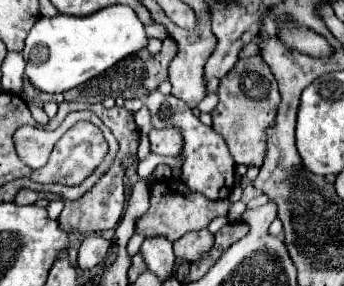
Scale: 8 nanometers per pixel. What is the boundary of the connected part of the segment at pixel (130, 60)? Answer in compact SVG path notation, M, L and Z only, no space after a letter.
M164 38L164 46L162 46L162 52L160 52L158 56L150 56L148 50L142 50L140 54L136 52L134 56L128 56L128 58L120 60L116 66L112 66L112 68L106 70L104 74L88 80L86 84L76 86L76 88L60 94L41 92L24 77L23 95L21 96L23 100L36 102L36 104L40 104L40 106L43 106L44 102L50 100L56 100L56 102L70 100L70 102L96 104L96 102L102 102L104 96L114 96L114 98L122 96L124 100L128 100L128 98L144 98L144 96L148 96L148 92L156 90L164 80L168 80L168 64L170 64L172 58L176 56L176 50L178 50L178 46L172 42L172 38Z

